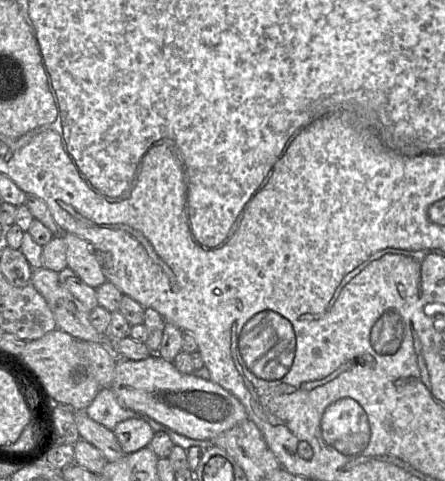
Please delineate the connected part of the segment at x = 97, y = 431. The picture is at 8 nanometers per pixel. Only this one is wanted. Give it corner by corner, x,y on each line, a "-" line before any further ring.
85,411
75,412
75,421
79,432
79,439
95,446
105,457
107,462
116,462
125,454
113,430
92,420

